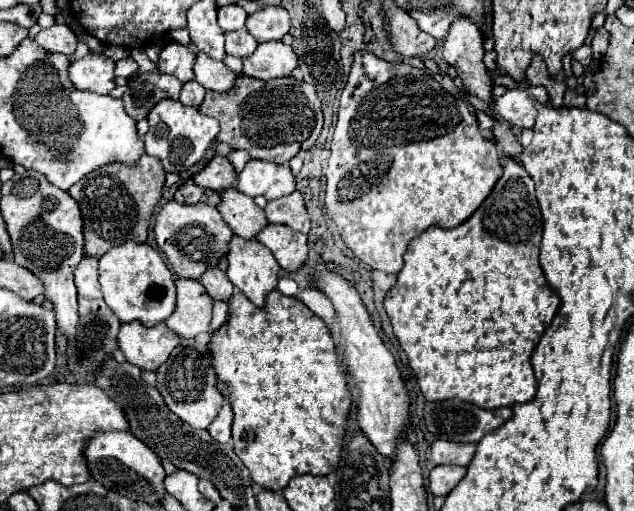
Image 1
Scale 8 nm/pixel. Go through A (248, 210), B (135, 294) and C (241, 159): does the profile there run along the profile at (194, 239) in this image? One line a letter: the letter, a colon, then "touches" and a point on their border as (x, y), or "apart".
A: touches (224, 220)
B: touches (169, 267)
C: apart

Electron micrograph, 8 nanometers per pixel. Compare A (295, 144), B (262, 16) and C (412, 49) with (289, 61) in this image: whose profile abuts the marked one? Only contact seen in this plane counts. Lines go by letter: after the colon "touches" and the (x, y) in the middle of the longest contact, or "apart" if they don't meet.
A: touches (264, 80)
B: touches (270, 41)
C: apart

